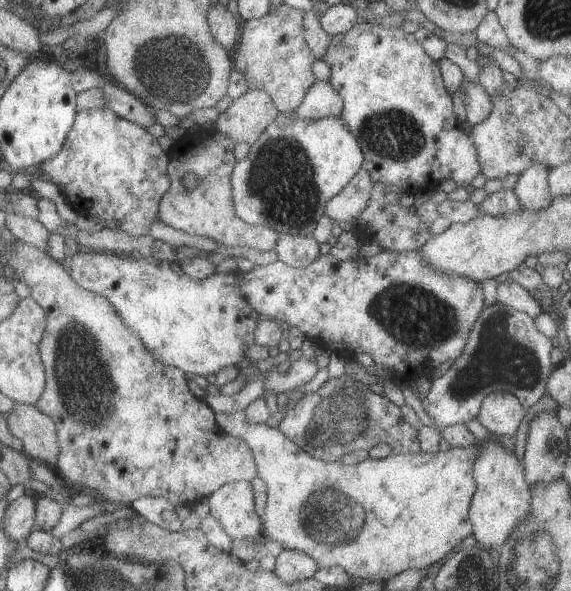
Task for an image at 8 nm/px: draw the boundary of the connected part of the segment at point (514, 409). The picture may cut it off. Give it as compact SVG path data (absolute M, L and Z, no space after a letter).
M494 392L484 398L477 418L494 436L515 437L526 413L516 396L508 392Z

